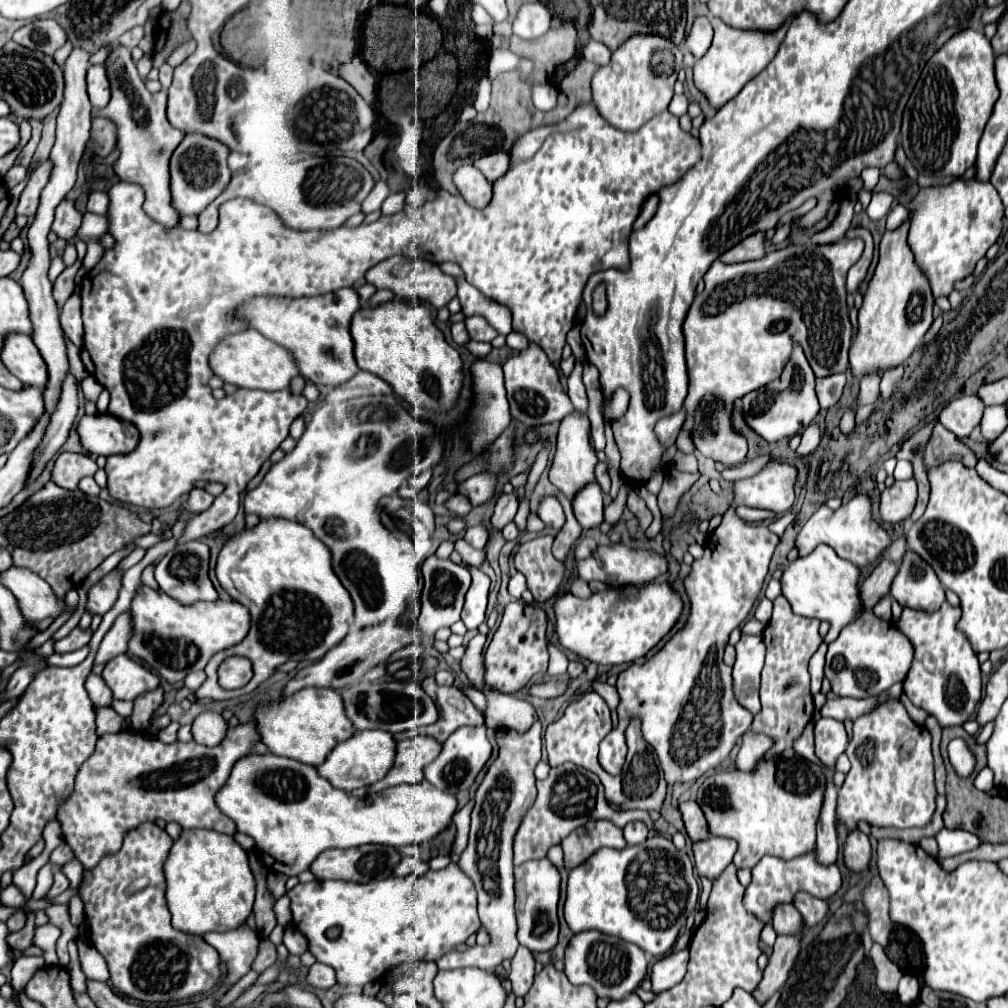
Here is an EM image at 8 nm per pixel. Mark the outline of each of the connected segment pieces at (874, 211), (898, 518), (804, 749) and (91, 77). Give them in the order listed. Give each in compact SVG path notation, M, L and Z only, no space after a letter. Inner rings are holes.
M877 192L877 194L873 194L873 200L869 203L867 214L871 220L879 220L879 218L887 216L891 206L893 206L893 196L887 192Z
M915 478L895 482L891 488L885 488L879 498L879 514L883 522L903 522L911 516L917 500Z
M809 722L809 724L805 726L803 734L793 742L793 750L795 750L797 754L801 754L803 758L811 760L811 762L819 762L819 760L815 758L815 752L813 752L813 722Z
M101 64L89 66L87 94L89 94L89 102L91 102L93 108L105 108L107 106L111 92L109 92L109 82L107 82L105 68Z

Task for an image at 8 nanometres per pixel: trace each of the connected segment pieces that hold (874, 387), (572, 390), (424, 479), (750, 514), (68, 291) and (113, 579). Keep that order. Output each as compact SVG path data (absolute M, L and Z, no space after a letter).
M865 374L861 378L861 394L859 394L859 404L873 404L877 402L879 396L879 376L877 374Z
M585 358L577 360L573 372L571 372L569 378L567 378L567 394L569 394L571 402L573 402L573 408L579 410L579 412L587 412L587 394L585 394L583 382L581 382L583 364L585 364Z
M427 470L427 472L423 472L423 474L417 474L415 478L409 478L409 486L419 494L419 492L427 486L429 480L431 480L431 470Z
M739 506L737 516L745 522L759 522L759 520L773 520L775 518L775 514L771 510L757 510L757 508L747 508L747 506Z
M75 262L73 266L65 268L65 270L59 274L59 278L53 282L53 298L55 298L55 304L57 304L59 308L61 308L61 306L65 304L65 300L73 294L73 288L75 288L73 278L75 278L75 272L77 272L79 266L81 266L81 262Z
M121 568L111 570L107 576L103 576L91 590L89 590L89 600L87 600L87 610L91 614L105 614L113 608L119 588L121 588Z

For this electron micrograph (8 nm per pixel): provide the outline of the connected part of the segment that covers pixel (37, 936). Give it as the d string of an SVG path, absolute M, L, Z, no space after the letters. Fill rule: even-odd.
M45 924L45 926L39 926L35 928L35 934L33 934L33 946L41 948L43 950L43 958L45 958L45 964L47 966L55 966L57 964L57 954L55 954L55 942L57 938L61 936L61 930L53 924Z

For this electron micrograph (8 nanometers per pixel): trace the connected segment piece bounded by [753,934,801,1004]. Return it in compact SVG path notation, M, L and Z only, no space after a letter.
M801 934L777 936L773 954L763 972L763 980L761 980L759 988L753 992L753 998L759 1004L763 1004L767 998L771 998L771 994L775 994L785 984L787 974L795 962L797 952L799 952L799 942L801 942Z

